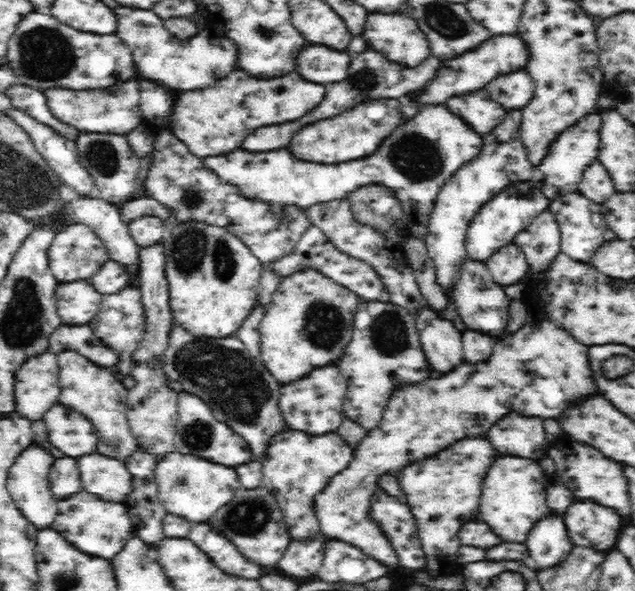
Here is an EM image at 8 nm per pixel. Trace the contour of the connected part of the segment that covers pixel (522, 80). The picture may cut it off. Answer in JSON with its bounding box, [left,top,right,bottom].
[487,72,533,110]

